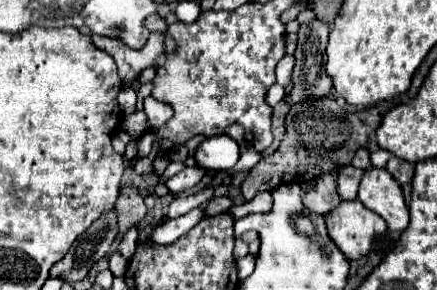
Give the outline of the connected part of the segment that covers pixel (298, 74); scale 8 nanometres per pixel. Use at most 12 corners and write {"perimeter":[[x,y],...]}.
{"perimeter":[[328,25],[300,27],[290,103],[332,93]]}

